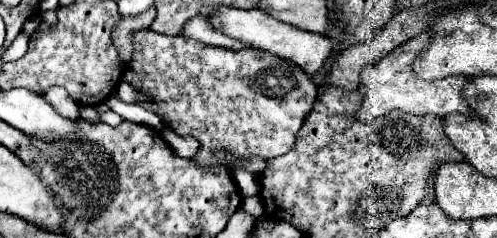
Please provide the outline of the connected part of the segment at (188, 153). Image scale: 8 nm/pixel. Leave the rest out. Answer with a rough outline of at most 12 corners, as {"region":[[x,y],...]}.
{"region":[[171,128],[161,134],[177,156],[191,158],[195,140],[177,136]]}

